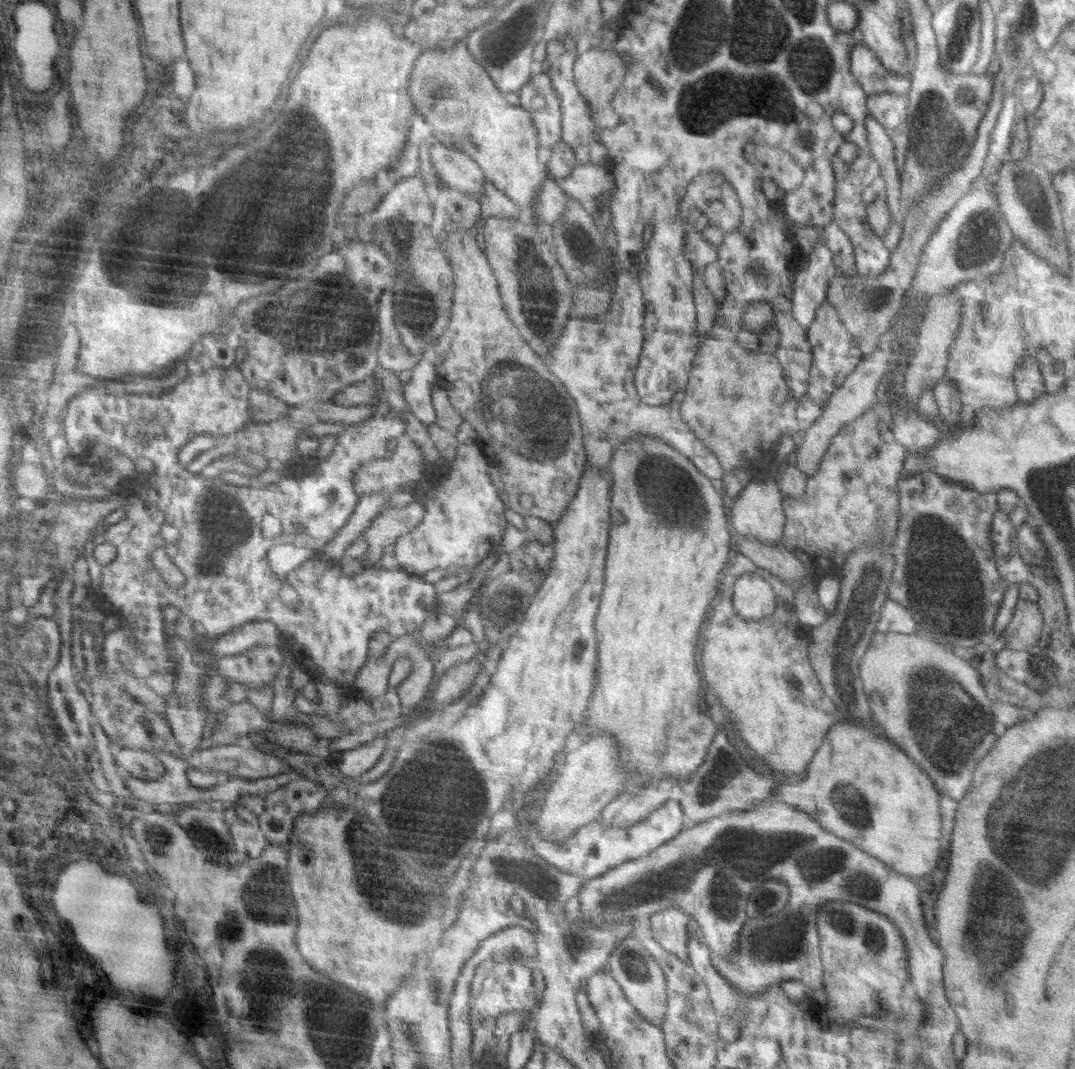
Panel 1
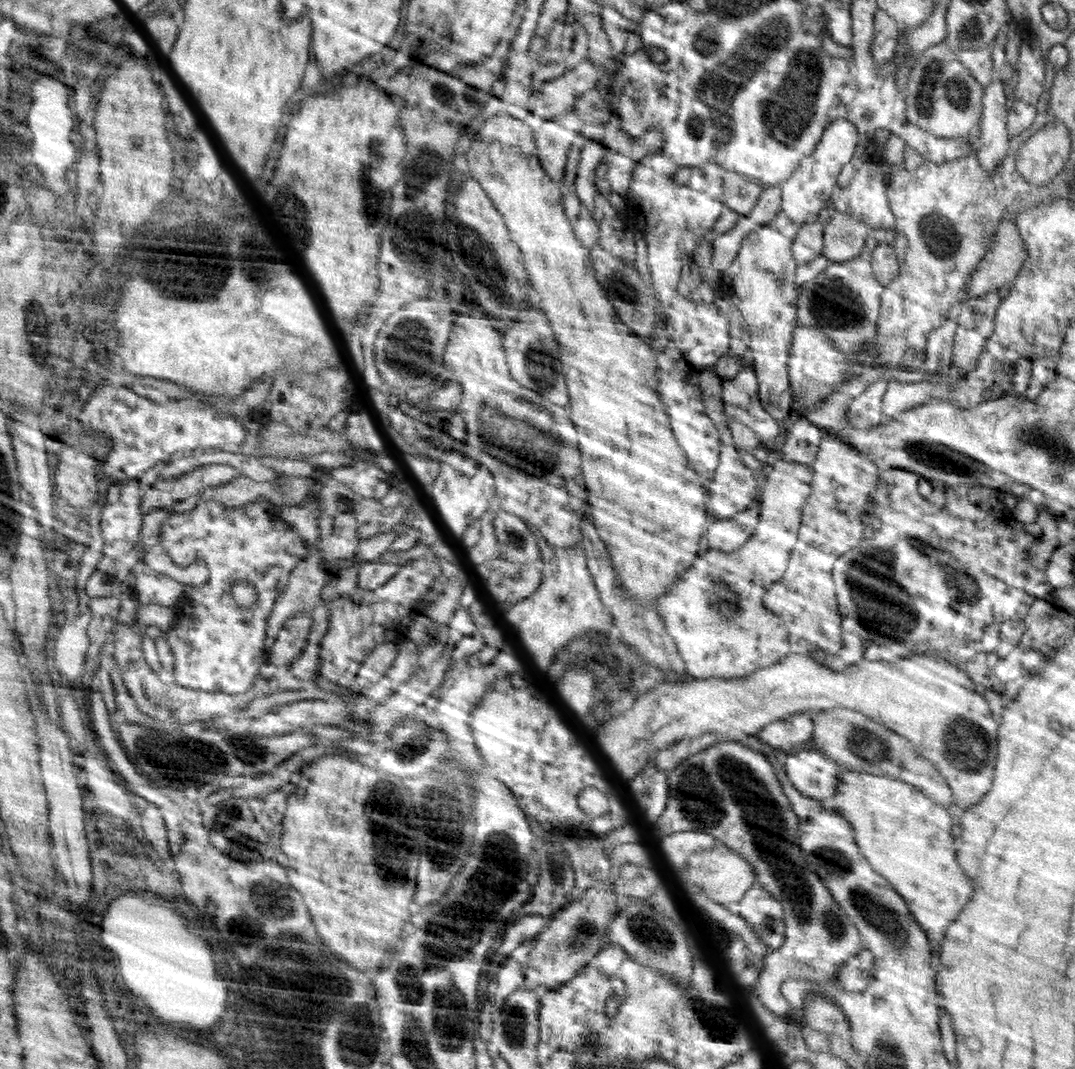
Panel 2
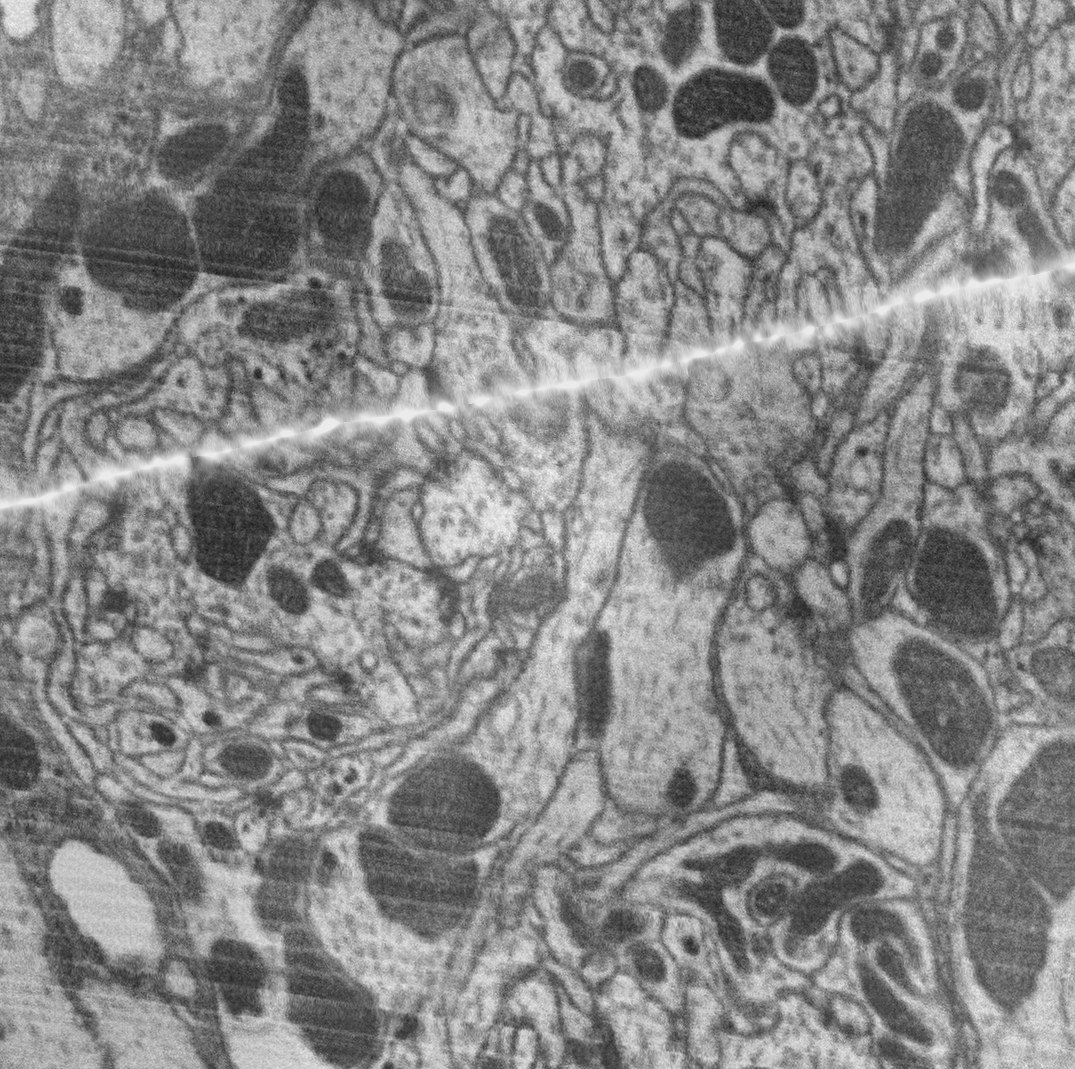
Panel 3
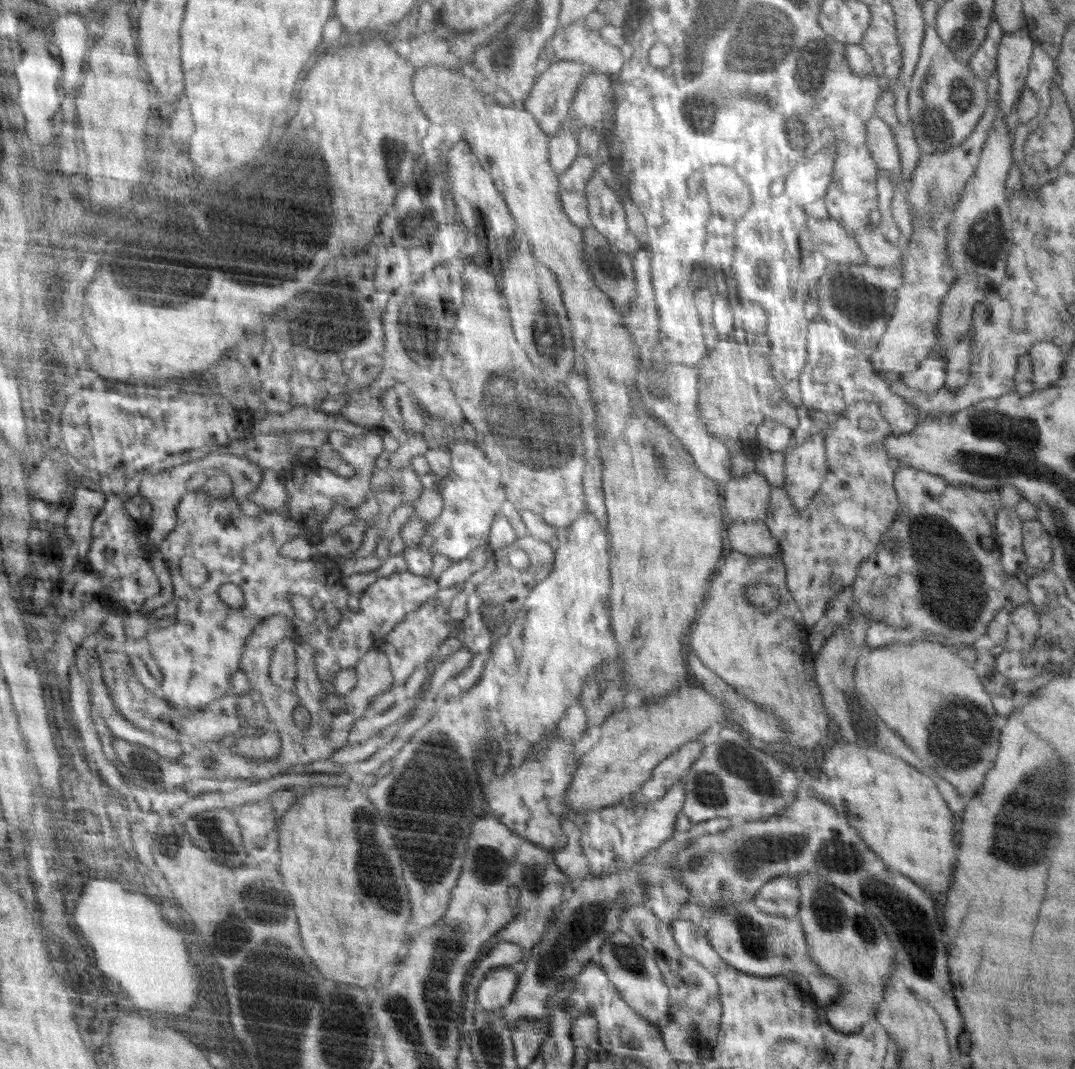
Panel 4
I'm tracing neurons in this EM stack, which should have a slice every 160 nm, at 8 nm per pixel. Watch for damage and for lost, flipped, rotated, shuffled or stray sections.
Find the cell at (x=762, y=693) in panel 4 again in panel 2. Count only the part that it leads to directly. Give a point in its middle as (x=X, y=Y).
(x=716, y=612)

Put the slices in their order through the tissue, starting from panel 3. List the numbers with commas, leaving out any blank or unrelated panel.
3, 1, 4, 2

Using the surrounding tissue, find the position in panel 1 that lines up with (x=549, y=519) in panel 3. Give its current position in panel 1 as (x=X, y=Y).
(x=538, y=521)

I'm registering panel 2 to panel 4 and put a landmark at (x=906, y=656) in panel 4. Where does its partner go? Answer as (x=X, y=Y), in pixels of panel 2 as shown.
(x=898, y=661)

